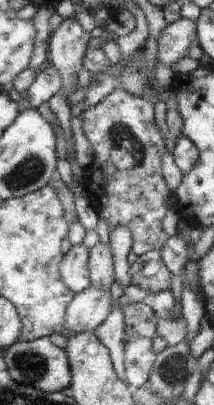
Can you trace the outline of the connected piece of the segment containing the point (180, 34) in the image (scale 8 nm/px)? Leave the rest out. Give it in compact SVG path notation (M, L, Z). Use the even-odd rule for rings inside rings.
M180 17L162 29L157 39L156 59L162 67L172 67L176 61L188 54L190 35L194 34L196 23Z

